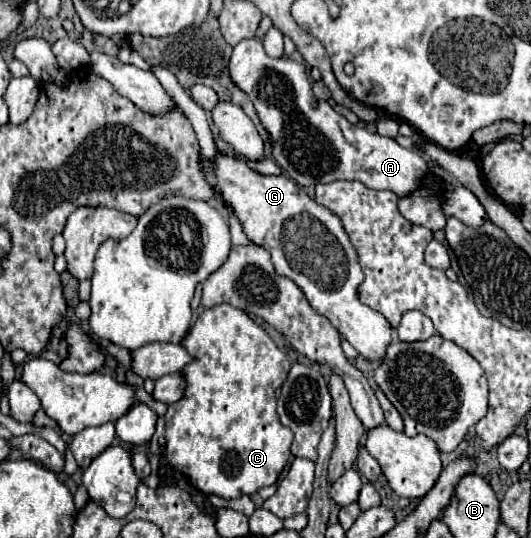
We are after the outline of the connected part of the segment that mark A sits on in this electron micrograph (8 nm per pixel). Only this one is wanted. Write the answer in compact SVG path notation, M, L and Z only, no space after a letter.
M258 38L234 46L228 70L232 82L250 96L260 122L270 132L276 164L298 186L358 180L372 190L390 190L404 198L418 190L430 174L432 164L420 152L350 124L326 100L314 98L306 68L286 56L270 58Z

